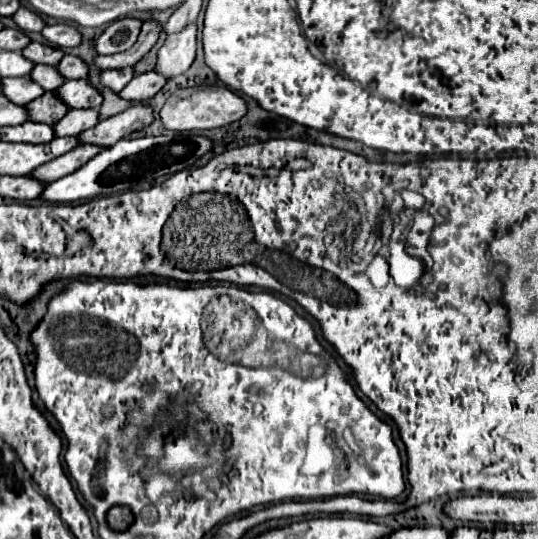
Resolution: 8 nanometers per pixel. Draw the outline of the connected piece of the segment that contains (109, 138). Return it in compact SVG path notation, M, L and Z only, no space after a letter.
M133 105L125 111L121 111L117 117L109 117L99 121L93 129L83 131L81 143L91 143L91 145L101 145L101 147L111 147L119 139L127 137L129 133L141 131L143 127L153 123L153 107L151 105Z

